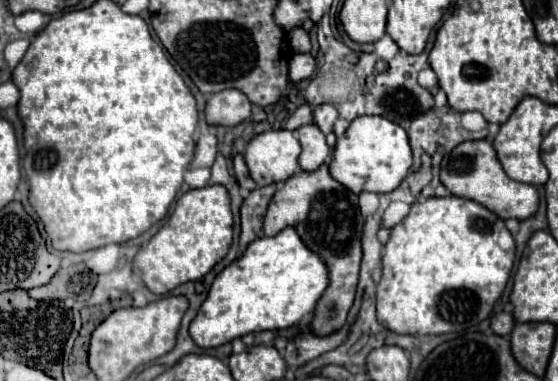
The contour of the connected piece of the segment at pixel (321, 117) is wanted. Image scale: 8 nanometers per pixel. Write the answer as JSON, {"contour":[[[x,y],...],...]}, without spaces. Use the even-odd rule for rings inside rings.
{"contour":[[[322,104],[322,106],[316,106],[314,108],[314,122],[318,124],[318,128],[324,134],[330,134],[332,132],[336,118],[338,118],[338,110],[332,104]]]}

